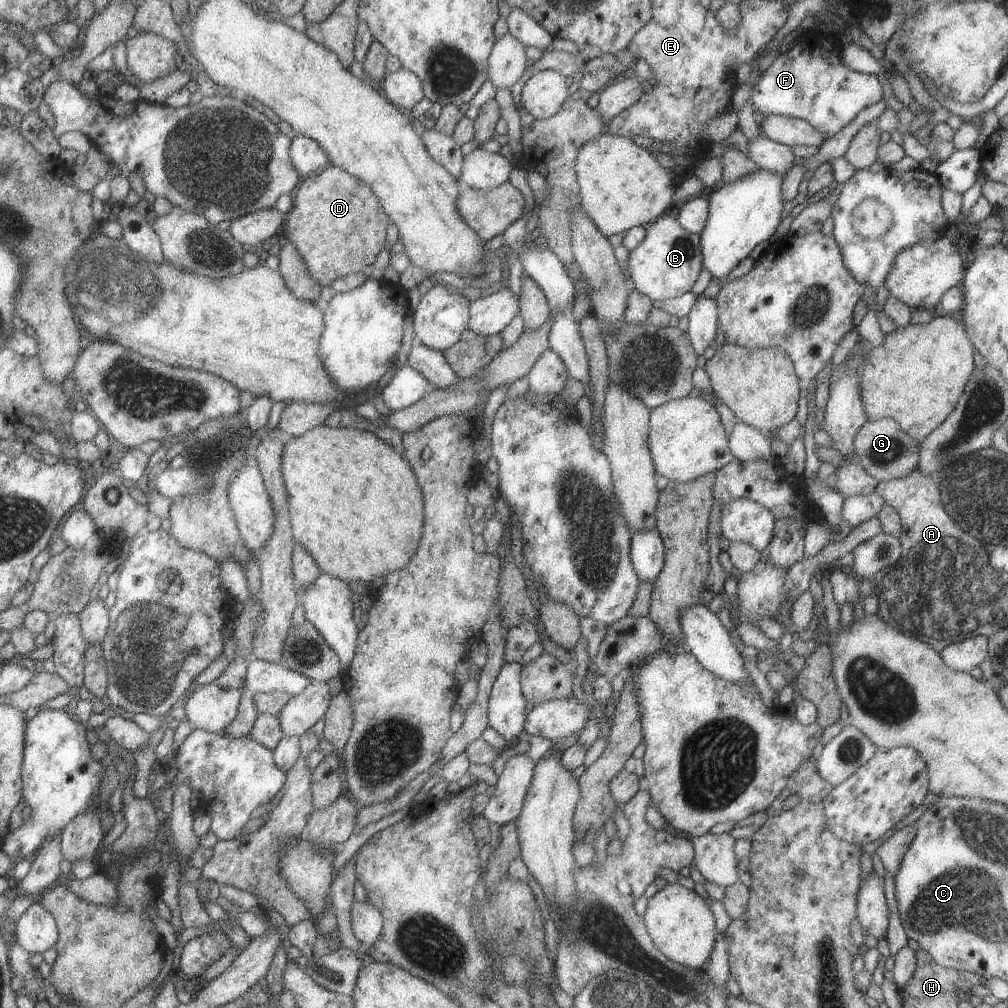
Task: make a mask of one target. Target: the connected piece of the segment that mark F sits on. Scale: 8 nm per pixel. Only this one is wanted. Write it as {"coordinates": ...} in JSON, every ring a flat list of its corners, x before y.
{"coordinates":[[809,28,801,32,797,40,797,44,786,52,779,53,762,75,758,76,751,87,750,101,755,112,760,116,774,114,803,119,826,139,847,126,860,110,874,105,881,99,883,90,875,75,852,71,841,62,842,43,836,34,823,34,821,31]]}

